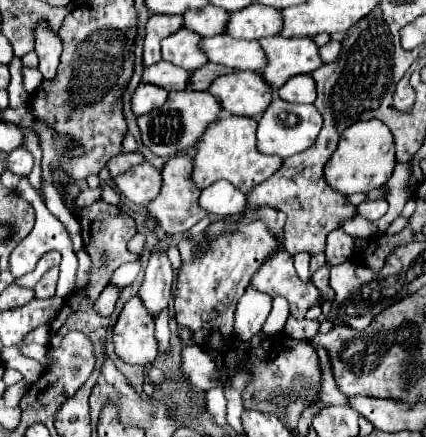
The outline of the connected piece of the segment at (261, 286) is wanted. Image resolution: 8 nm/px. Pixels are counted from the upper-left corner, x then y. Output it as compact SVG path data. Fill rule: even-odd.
M279 249L265 259L249 285L269 295L285 295L289 301L289 313L297 319L303 319L309 307L323 303L321 291L311 281L297 277L293 257L285 249Z

